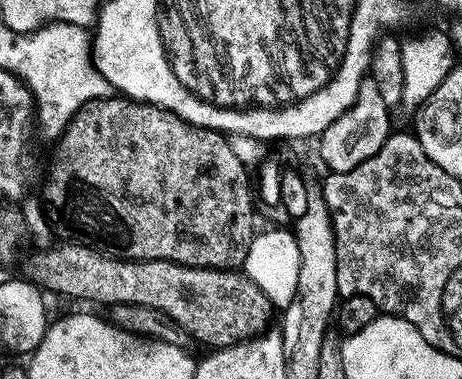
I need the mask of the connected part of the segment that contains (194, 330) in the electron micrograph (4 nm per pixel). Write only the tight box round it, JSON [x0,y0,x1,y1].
[25,242,271,349]

